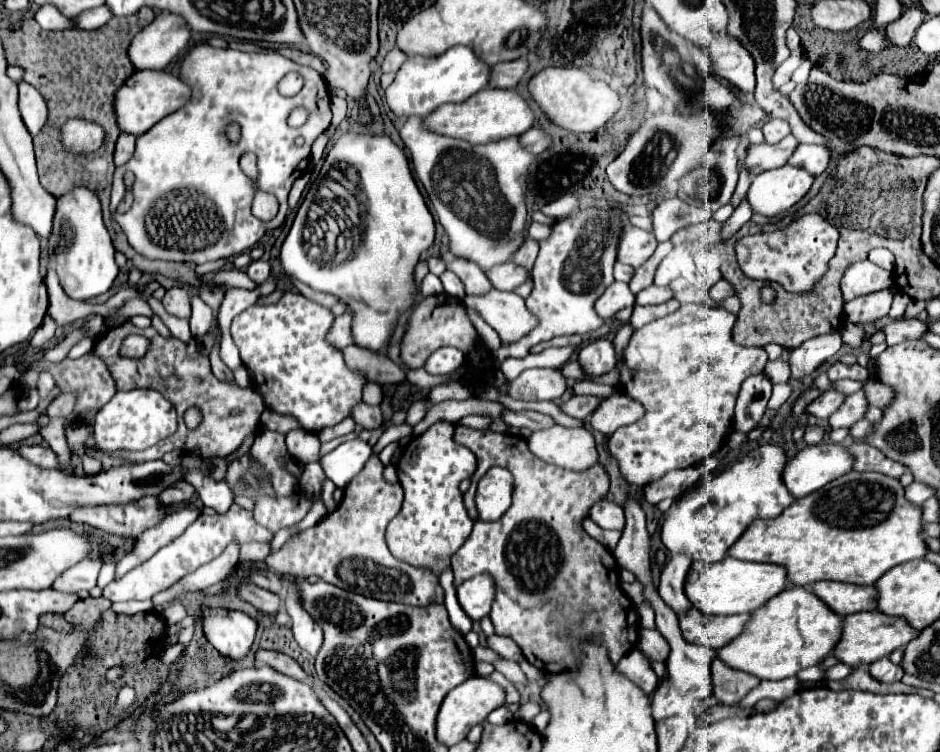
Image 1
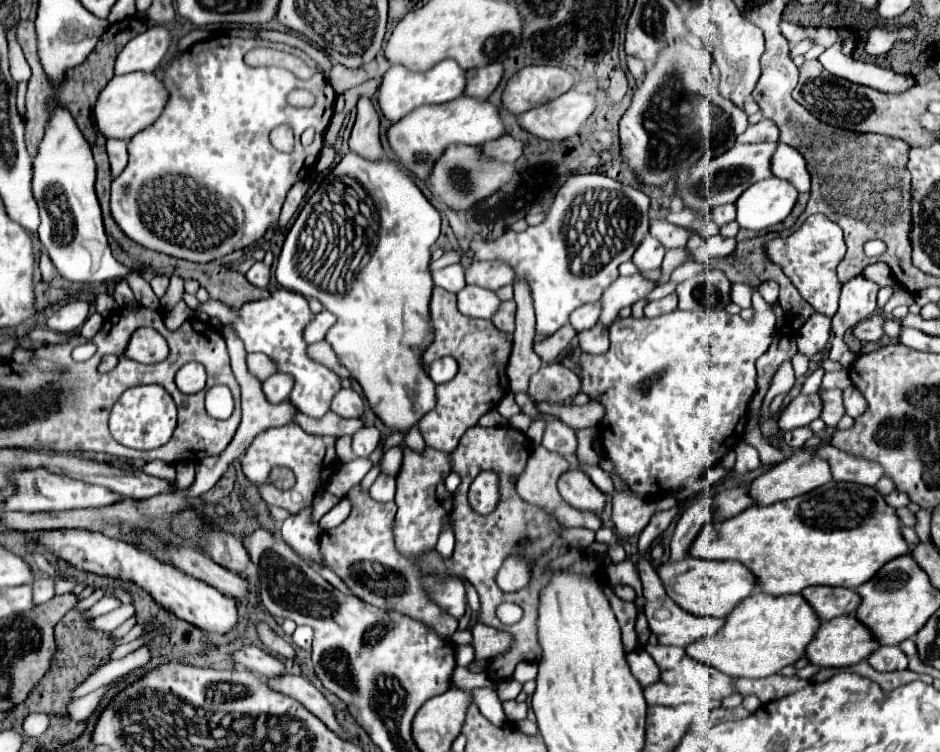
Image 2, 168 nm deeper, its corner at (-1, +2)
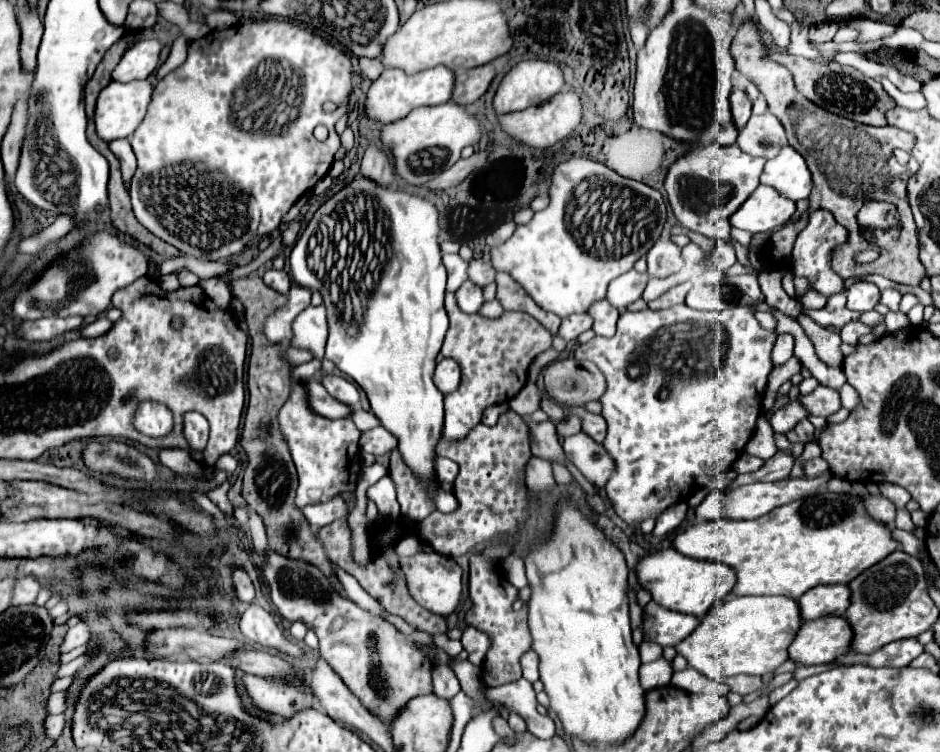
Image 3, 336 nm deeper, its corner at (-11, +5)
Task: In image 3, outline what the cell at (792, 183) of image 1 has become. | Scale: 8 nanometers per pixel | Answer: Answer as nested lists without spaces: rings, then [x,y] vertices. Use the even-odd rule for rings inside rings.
[[[760,185],[744,205],[730,217],[730,225],[746,229],[750,233],[770,231],[782,227],[796,211],[796,203],[782,197],[774,187]]]

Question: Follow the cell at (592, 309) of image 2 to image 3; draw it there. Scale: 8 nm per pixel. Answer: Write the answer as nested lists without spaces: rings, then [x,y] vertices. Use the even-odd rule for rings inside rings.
[[[576,313],[576,315],[570,315],[566,319],[562,319],[562,325],[560,325],[560,337],[564,337],[566,341],[572,341],[576,339],[580,333],[588,331],[592,327],[592,317],[588,313]]]

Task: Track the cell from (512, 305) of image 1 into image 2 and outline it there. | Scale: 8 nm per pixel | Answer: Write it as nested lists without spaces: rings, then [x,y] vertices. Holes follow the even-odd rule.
[[[464,286],[458,292],[458,310],[470,318],[490,320],[498,310],[498,304],[498,296],[494,296],[492,290],[484,290],[480,286]]]

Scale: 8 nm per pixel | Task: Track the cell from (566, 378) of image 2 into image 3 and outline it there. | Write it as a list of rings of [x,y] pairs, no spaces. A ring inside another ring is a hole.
[[[574,357],[550,363],[544,369],[544,385],[548,397],[558,405],[584,405],[586,401],[596,401],[606,389],[604,375],[598,371],[598,367],[590,361],[576,361]]]

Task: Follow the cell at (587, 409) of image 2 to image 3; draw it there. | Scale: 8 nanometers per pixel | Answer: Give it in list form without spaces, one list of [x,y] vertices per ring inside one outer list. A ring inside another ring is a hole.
[[[570,415],[568,419],[562,419],[558,425],[558,435],[560,437],[568,437],[568,435],[574,435],[578,431],[582,431],[582,419],[578,415]]]

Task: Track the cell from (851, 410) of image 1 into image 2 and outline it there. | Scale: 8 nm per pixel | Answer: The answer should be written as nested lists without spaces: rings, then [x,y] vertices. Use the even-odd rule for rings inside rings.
[[[822,390],[822,414],[820,418],[828,428],[834,428],[838,420],[844,416],[844,404],[842,404],[842,390]]]

